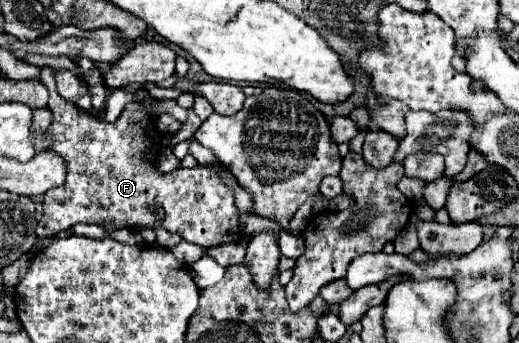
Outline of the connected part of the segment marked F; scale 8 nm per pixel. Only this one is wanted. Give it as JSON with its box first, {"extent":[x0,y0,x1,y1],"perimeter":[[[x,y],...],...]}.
{"extent":[36,86,242,248],"perimeter":[[[50,86],[48,106],[52,110],[50,132],[46,130],[46,136],[52,140],[48,150],[64,158],[68,172],[64,186],[44,194],[44,216],[36,226],[38,238],[64,232],[80,222],[114,224],[118,230],[164,228],[204,248],[242,238],[234,196],[208,166],[179,168],[168,174],[158,172],[160,130],[140,104],[126,106],[112,124],[78,108],[62,98],[56,86]]]}

